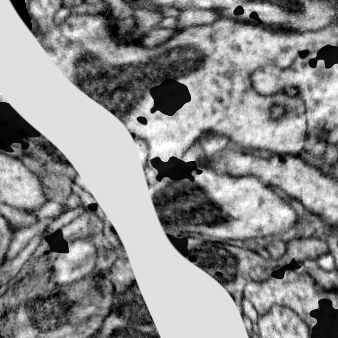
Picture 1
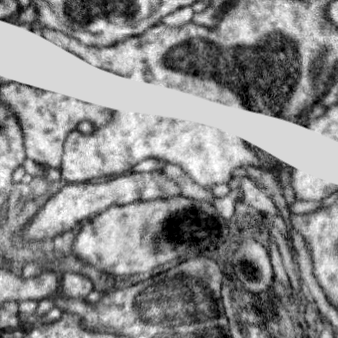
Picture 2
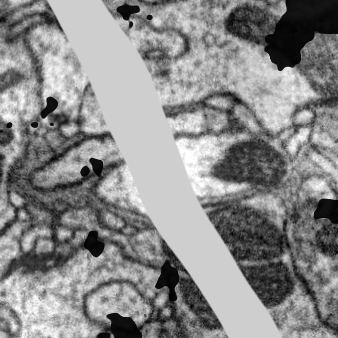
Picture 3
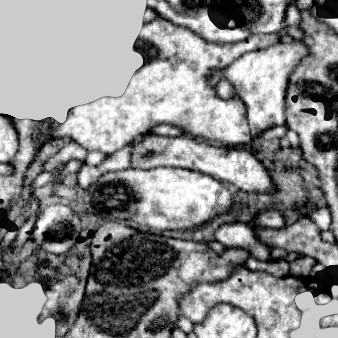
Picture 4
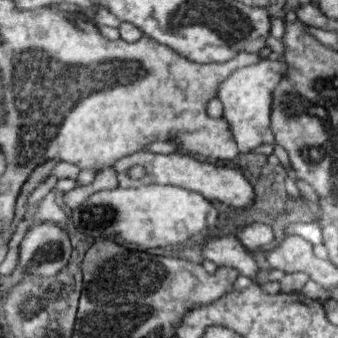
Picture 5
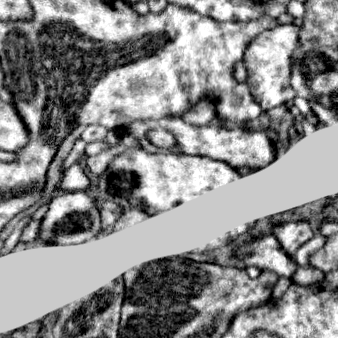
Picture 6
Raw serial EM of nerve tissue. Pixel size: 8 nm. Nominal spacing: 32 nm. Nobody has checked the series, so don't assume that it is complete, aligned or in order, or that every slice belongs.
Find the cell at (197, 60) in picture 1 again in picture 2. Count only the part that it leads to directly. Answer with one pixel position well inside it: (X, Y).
(267, 63)

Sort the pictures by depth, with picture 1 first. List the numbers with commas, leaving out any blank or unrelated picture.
1, 3, 2, 4, 5, 6

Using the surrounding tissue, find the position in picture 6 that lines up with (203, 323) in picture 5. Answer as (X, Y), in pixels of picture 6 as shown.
(245, 325)

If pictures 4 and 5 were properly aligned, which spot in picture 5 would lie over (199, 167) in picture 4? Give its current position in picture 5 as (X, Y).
(188, 185)

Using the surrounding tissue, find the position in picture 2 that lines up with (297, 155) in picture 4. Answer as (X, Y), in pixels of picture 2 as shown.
(14, 192)

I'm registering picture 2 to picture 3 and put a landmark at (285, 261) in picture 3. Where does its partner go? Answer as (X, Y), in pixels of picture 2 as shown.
(223, 325)

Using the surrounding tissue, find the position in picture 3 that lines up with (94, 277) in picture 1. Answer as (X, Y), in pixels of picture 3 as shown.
(300, 213)

